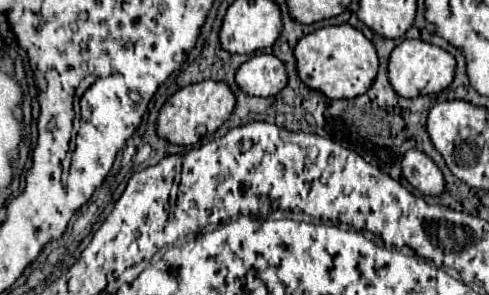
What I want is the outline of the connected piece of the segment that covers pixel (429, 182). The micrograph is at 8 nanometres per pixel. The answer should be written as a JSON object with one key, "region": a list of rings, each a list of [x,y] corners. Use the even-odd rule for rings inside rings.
{"region":[[[408,150],[402,158],[402,176],[422,194],[438,196],[444,192],[444,176],[438,166],[420,150]]]}

